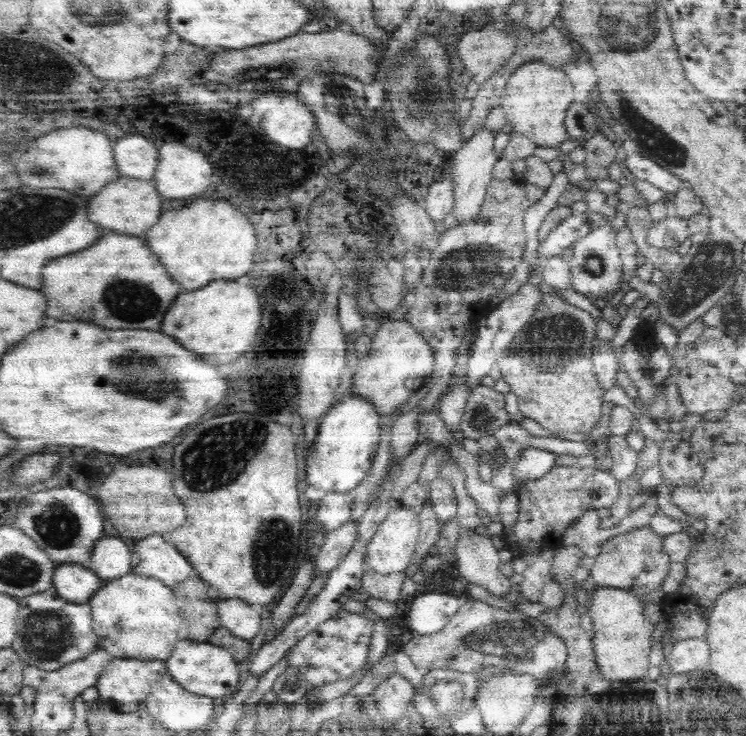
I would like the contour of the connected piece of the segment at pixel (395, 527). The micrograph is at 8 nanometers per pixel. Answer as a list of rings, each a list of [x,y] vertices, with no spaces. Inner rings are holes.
[[[396,506],[390,509],[386,518],[380,523],[376,534],[372,536],[372,540],[366,546],[366,554],[364,554],[364,572],[372,569],[380,574],[400,573],[403,572],[412,564],[411,560],[418,544],[420,532],[420,519],[418,513],[410,508]]]

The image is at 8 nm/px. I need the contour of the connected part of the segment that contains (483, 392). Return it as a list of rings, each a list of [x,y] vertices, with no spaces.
[[[482,384],[472,387],[458,430],[474,440],[492,435],[500,425],[512,422],[505,404],[505,395],[494,388]]]

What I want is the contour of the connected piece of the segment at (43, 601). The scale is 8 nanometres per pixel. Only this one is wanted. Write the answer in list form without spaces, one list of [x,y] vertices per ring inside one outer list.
[[[52,587],[44,592],[17,599],[20,603],[16,616],[17,636],[11,648],[25,666],[42,671],[56,671],[76,660],[82,660],[98,649],[99,639],[91,623],[91,604],[71,603]]]

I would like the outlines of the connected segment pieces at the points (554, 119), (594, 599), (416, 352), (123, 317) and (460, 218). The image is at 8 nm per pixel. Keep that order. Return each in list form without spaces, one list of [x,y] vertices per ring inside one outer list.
[[[531,60],[519,66],[508,78],[500,106],[506,111],[507,123],[513,131],[522,133],[537,147],[558,147],[571,139],[564,118],[573,101],[574,86],[564,70]]]
[[[597,587],[588,604],[593,621],[593,652],[600,673],[607,681],[626,682],[647,677],[652,650],[651,636],[655,624],[644,615],[645,599],[620,587]]]
[[[404,319],[381,324],[371,344],[367,358],[359,360],[351,371],[351,394],[361,396],[384,416],[405,404],[418,387],[424,385],[432,374],[435,360],[432,347]]]
[[[110,231],[110,234],[104,234],[96,244],[74,252],[72,256],[62,256],[46,264],[42,270],[42,294],[48,300],[46,316],[52,318],[50,321],[80,320],[106,329],[160,330],[166,310],[170,309],[183,290],[164,272],[162,264],[156,262],[156,256],[152,256],[150,247],[142,240],[138,236],[122,236]]]
[[[482,128],[451,158],[454,162],[454,170],[452,170],[452,181],[454,181],[453,215],[456,217],[457,224],[466,224],[466,222],[478,218],[476,214],[480,214],[480,210],[482,210],[488,183],[493,180],[492,172],[499,160],[494,148],[495,136],[496,132]]]

